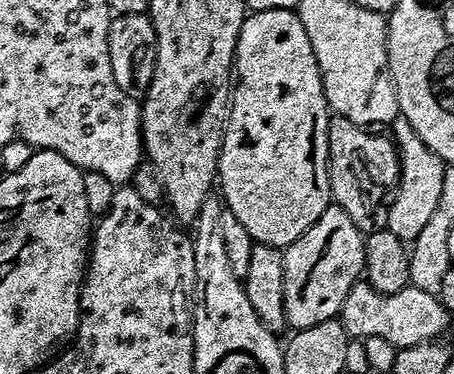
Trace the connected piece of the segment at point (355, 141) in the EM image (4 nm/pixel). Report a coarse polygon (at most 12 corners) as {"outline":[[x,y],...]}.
{"outline":[[328,120],[332,202],[367,236],[400,178],[391,137]]}

